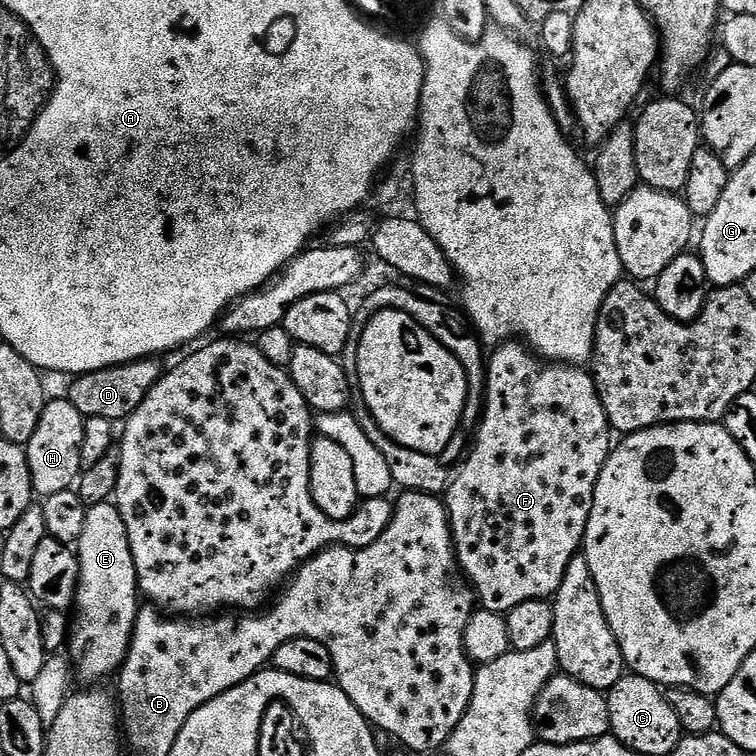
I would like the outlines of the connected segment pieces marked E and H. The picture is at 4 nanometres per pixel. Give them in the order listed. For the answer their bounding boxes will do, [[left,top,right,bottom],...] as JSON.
[[66,503,138,682],[26,398,85,497]]

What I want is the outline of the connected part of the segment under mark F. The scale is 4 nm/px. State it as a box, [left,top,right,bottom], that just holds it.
[442,342,614,614]

